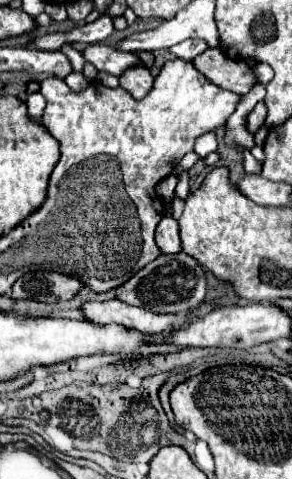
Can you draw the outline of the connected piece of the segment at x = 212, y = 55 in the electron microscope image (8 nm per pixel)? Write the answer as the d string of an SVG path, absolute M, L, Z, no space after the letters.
M222 48L206 50L192 62L210 82L240 96L248 94L256 84L254 70L244 60L232 60Z

